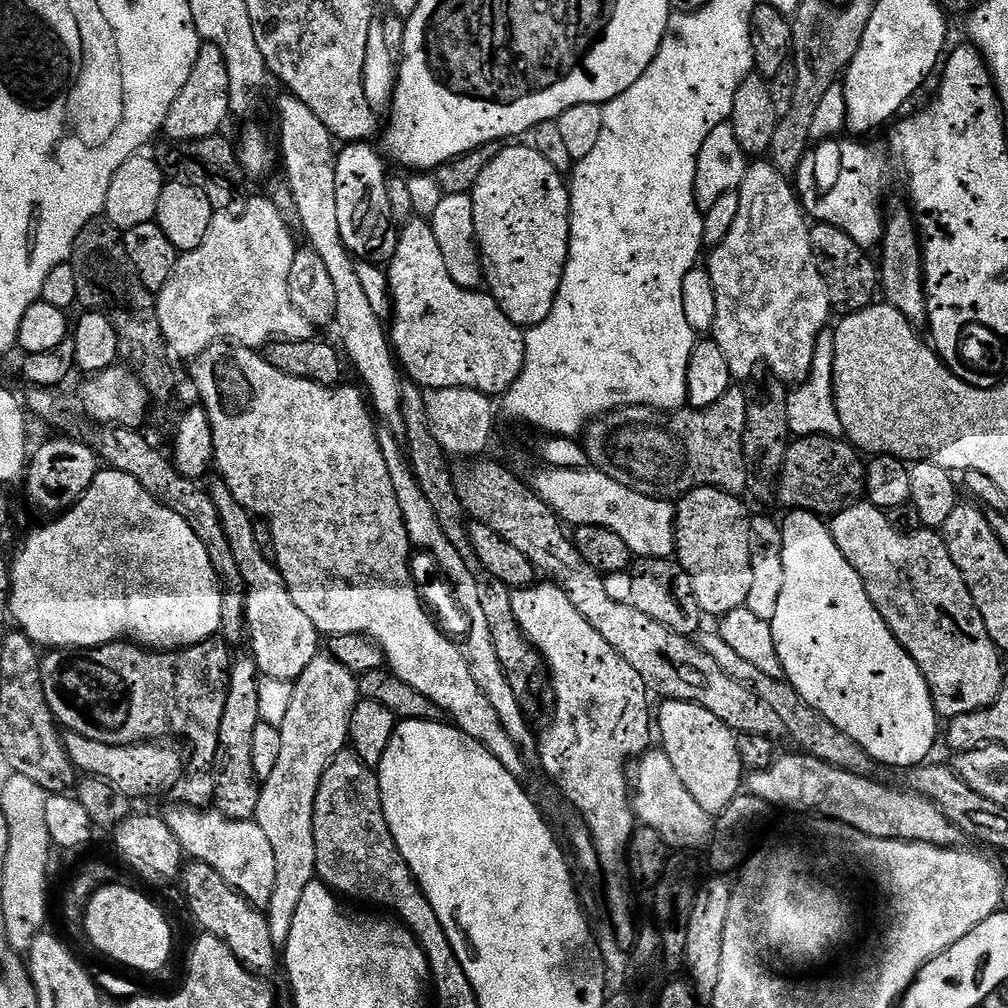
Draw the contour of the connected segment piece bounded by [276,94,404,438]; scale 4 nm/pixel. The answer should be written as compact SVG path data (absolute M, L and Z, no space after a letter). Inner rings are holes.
M284 94L284 97L276 104L276 112L280 115L280 148L278 144L278 152L284 155L284 172L286 177L286 183L290 191L292 192L292 206L294 209L294 216L300 219L300 228L308 235L307 243L310 245L312 251L318 253L322 258L322 262L326 262L326 270L330 274L331 280L334 282L334 294L336 295L336 318L334 321L334 329L340 335L339 347L342 349L343 355L350 363L356 367L356 372L360 375L363 389L366 391L367 397L370 399L370 406L375 412L375 415L379 418L379 421L383 424L383 427L387 431L391 432L393 436L400 438L404 435L404 423L402 422L402 374L398 369L398 361L392 351L392 341L390 339L389 329L386 327L385 321L378 314L374 314L374 309L370 306L369 300L366 299L366 294L362 291L362 285L360 279L358 279L358 272L356 270L356 263L352 254L344 244L342 238L342 230L338 230L338 198L336 197L336 157L338 155L337 145L334 143L334 137L328 133L326 126L322 126L322 122L318 122L318 117L314 115L314 110L310 110L310 106L306 106L306 102L302 102L298 97L291 94Z

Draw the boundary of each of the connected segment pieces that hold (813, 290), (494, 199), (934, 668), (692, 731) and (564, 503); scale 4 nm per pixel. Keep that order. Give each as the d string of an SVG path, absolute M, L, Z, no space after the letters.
M760 158L755 162L749 163L746 170L746 178L742 178L742 186L739 188L740 197L738 198L738 218L734 221L734 226L730 226L730 234L722 238L722 242L711 249L708 256L706 270L710 274L710 282L714 286L714 326L710 333L711 339L718 344L718 349L722 350L722 355L726 358L729 366L731 379L736 382L748 380L760 367L765 364L772 371L771 375L779 380L785 386L795 386L801 384L810 374L810 366L814 360L814 350L820 337L820 333L829 327L828 316L833 315L830 294L826 290L826 282L816 265L816 259L812 256L812 247L810 246L810 227L806 219L806 213L800 203L800 197L789 177L783 176L767 159Z
M523 146L515 147L502 148L501 153L478 174L470 195L474 206L476 244L480 248L480 261L484 264L487 291L496 299L510 322L527 330L542 322L550 310L554 310L570 250L572 202L565 177L554 170L542 154Z
M853 502L847 508L836 513L835 516L831 517L830 531L838 550L842 550L842 558L846 558L846 562L850 562L850 566L854 566L858 578L862 578L862 586L866 586L866 594L870 594L870 602L874 602L878 614L882 614L890 634L894 634L894 638L906 650L906 654L910 654L910 658L914 658L918 670L922 670L932 695L937 717L950 721L962 714L970 714L971 712L978 712L982 708L989 708L994 702L994 698L998 698L1000 688L1006 682L1004 664L1000 661L1002 653L990 638L990 634L986 630L986 622L982 622L982 614L978 614L978 606L974 606L974 598L966 586L966 578L962 578L962 570L958 570L958 566L954 566L954 558L950 558L950 550L946 550L943 535L936 530L921 530L905 536L898 534L898 530L894 530L894 526L890 526L887 511L883 508L875 508L873 504L867 502Z
M666 700L659 706L661 707L660 712L658 708L654 716L655 723L658 725L658 740L664 743L661 744L662 751L674 765L674 774L678 774L678 778L682 778L682 786L686 786L686 790L690 790L694 802L698 802L698 806L702 806L702 810L706 810L709 814L720 813L730 802L734 802L736 796L741 795L742 785L746 780L744 763L742 758L738 758L737 733L732 732L730 726L726 726L726 722L714 718L714 714L710 710L706 710L694 702Z
M554 468L536 476L534 491L541 496L561 521L572 526L593 524L614 530L626 546L640 558L668 558L676 547L676 510L667 500L638 494L606 474L583 468Z

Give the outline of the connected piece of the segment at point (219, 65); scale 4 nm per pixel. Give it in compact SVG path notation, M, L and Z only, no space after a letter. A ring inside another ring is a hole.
M201 43L198 58L194 62L194 70L190 70L190 78L186 78L186 86L182 86L182 94L174 98L174 106L170 106L170 114L166 114L166 122L162 129L172 142L201 140L217 135L220 128L230 120L230 70L226 70L226 58L222 50L213 44Z

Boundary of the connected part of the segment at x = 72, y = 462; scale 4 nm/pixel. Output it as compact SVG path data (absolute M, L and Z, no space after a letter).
M48 440L31 453L22 489L28 500L40 512L63 514L74 507L94 482L98 471L98 457L87 443L76 440Z

